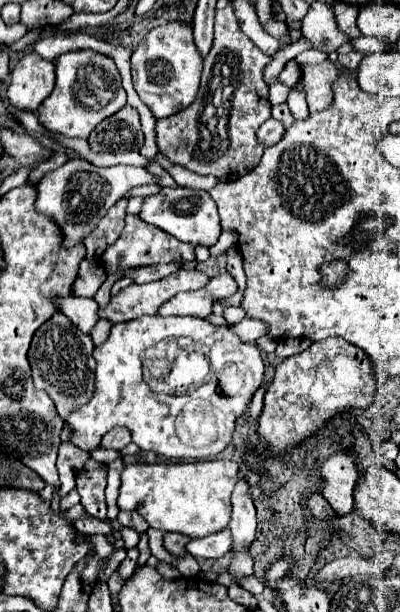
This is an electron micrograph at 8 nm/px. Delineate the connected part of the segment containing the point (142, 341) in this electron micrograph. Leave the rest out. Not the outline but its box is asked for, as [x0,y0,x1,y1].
[65,316,265,460]

